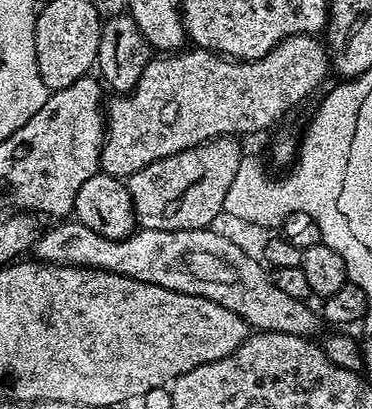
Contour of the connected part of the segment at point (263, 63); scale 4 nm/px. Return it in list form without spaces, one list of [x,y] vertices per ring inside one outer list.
[[[294,35],[282,39],[268,55],[250,61],[229,59],[226,55],[216,55],[214,51],[187,50],[151,57],[130,94],[120,94],[112,98],[112,103],[110,100],[105,111],[105,138],[99,158],[102,174],[126,181],[139,169],[161,158],[181,154],[183,150],[201,146],[211,139],[267,131],[274,123],[281,122],[294,107],[301,106],[326,81],[327,71],[329,75],[332,70],[326,46],[313,35]]]

